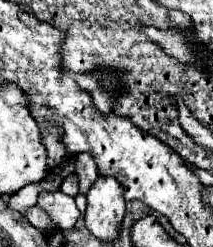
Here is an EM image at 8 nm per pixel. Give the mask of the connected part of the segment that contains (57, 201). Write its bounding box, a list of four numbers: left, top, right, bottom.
[37,191,81,231]

